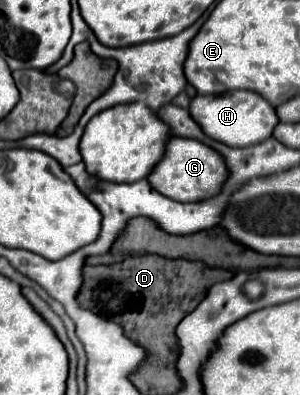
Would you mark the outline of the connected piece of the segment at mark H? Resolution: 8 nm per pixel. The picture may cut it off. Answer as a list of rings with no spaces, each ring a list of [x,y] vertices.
[[[235,90],[221,96],[195,96],[191,100],[189,112],[193,120],[201,124],[203,132],[209,138],[237,148],[245,148],[249,144],[259,144],[261,140],[267,140],[279,124],[275,108],[263,96],[251,90]]]

